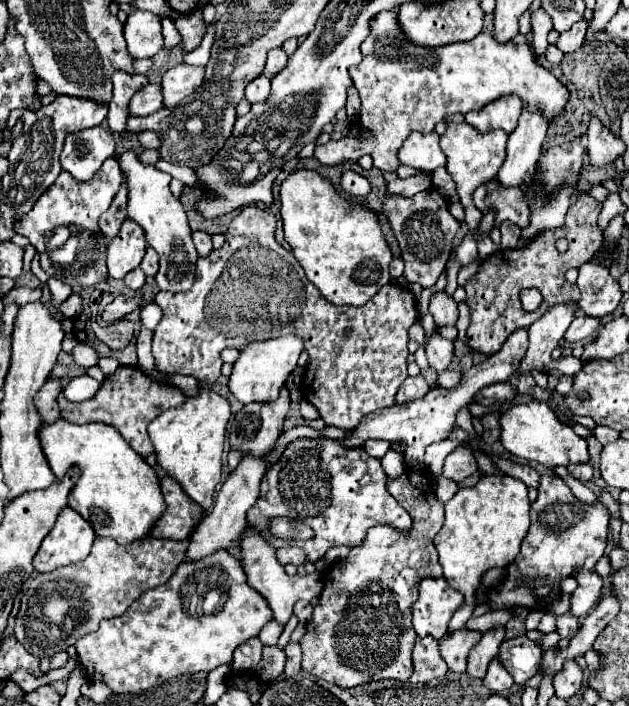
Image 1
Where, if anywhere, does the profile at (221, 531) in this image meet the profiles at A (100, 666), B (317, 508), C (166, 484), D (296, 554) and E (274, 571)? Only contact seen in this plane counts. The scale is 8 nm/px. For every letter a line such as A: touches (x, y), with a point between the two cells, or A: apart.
A: touches (206, 556)
B: touches (258, 495)
C: touches (194, 526)
D: apart
E: touches (241, 536)

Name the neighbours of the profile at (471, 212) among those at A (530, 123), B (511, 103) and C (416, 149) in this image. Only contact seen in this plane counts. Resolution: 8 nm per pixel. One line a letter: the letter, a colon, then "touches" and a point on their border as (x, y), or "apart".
A: touches (504, 156)
B: touches (487, 131)
C: touches (442, 150)

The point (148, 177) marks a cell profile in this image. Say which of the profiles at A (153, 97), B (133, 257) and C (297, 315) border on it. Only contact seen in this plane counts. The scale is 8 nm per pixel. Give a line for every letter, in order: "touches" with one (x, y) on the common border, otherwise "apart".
A: apart
B: touches (140, 227)
C: touches (193, 281)

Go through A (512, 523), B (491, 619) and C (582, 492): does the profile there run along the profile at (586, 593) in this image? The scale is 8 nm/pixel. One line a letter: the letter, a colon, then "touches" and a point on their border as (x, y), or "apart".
A: apart
B: apart
C: apart

